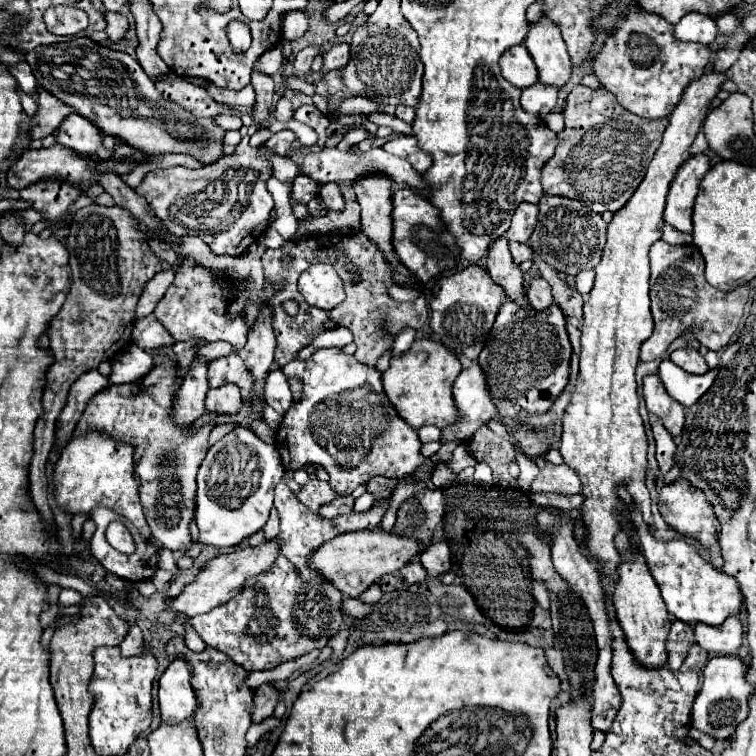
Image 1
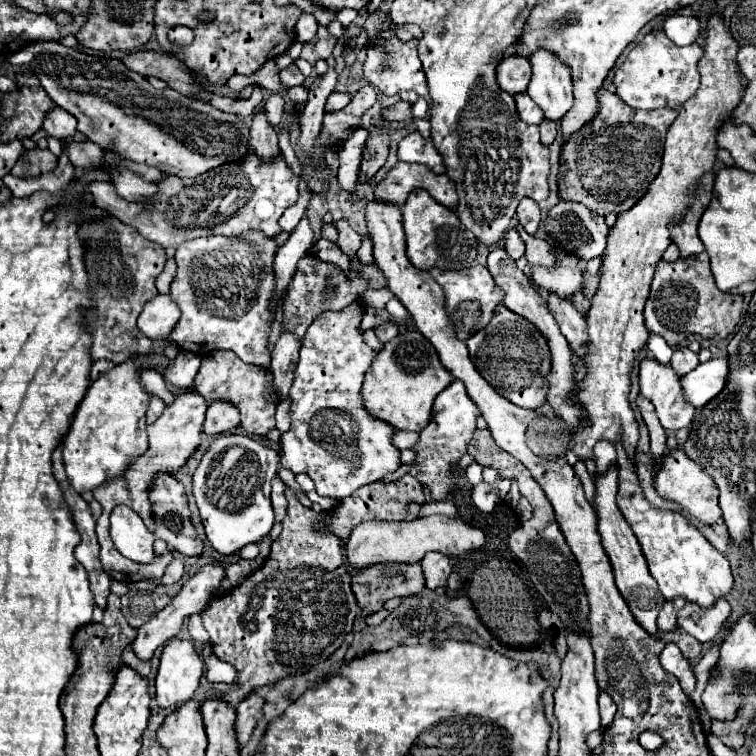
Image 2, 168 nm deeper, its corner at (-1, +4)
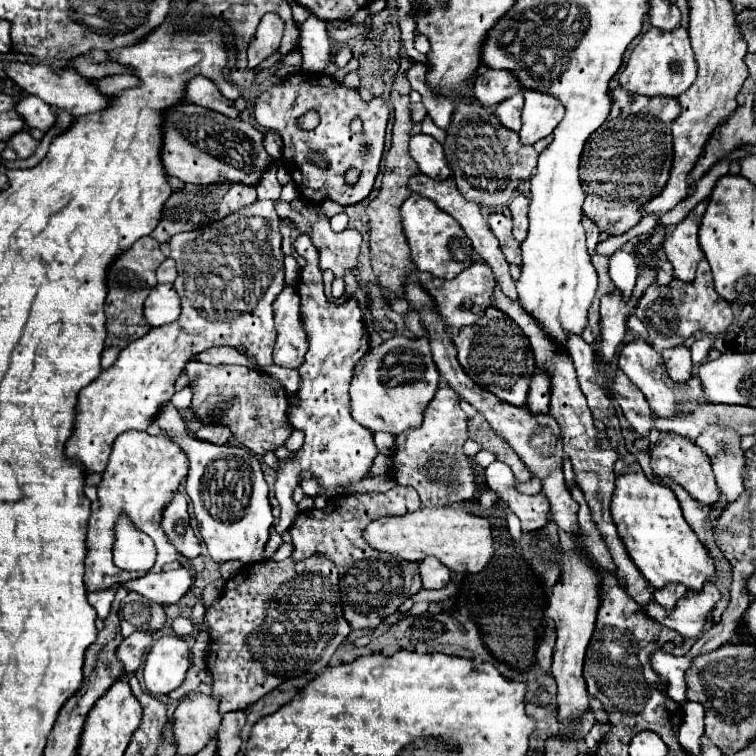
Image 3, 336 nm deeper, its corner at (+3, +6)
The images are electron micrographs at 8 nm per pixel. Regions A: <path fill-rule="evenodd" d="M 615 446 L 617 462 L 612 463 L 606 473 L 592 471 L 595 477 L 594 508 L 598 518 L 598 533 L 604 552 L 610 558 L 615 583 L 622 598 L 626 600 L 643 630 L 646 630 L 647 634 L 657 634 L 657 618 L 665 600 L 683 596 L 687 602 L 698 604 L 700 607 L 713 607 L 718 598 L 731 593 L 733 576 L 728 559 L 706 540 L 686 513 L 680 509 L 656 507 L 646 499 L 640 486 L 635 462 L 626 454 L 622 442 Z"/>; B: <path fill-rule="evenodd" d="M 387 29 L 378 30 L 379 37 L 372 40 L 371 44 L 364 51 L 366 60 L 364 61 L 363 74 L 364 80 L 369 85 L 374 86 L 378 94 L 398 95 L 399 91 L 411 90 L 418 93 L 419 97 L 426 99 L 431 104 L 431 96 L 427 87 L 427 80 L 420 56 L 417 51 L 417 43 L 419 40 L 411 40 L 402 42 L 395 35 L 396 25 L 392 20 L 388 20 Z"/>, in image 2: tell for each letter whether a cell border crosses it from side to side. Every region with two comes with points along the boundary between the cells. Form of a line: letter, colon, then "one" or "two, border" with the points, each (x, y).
A: two, border (617, 462), (617, 507), (629, 524), (645, 558), (648, 572), (664, 600)
B: one

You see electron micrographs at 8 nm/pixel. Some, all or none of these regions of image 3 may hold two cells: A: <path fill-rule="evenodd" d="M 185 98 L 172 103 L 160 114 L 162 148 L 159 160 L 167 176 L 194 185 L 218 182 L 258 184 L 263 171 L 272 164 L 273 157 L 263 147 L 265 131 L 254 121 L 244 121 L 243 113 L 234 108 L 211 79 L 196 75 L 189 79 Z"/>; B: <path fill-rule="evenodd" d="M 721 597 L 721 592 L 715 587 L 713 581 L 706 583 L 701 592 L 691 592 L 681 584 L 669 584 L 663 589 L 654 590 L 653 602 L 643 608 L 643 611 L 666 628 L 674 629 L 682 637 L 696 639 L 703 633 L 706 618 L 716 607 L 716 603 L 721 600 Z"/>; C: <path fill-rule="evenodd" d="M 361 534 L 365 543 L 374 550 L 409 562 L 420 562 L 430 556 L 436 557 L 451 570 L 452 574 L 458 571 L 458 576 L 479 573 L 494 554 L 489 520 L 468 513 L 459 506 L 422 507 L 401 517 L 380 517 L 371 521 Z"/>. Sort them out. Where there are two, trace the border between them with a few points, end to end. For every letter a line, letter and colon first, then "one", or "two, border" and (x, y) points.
A: two, border (184, 99), (221, 112), (227, 116), (242, 117)
B: two, border (690, 591), (682, 596), (670, 609), (664, 608), (655, 601), (653, 602)
C: one

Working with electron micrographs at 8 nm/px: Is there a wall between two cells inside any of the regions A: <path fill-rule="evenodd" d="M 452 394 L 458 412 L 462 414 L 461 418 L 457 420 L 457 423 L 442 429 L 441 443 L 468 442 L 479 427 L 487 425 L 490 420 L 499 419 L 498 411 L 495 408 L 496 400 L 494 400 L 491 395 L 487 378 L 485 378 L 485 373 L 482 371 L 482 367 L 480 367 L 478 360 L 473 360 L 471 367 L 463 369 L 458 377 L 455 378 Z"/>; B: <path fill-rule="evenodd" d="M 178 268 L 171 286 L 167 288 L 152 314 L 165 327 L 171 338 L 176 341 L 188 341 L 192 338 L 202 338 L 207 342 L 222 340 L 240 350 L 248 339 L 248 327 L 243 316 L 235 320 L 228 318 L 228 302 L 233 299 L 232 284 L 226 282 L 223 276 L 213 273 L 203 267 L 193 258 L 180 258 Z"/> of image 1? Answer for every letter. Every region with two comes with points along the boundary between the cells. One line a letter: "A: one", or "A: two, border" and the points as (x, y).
A: one
B: one

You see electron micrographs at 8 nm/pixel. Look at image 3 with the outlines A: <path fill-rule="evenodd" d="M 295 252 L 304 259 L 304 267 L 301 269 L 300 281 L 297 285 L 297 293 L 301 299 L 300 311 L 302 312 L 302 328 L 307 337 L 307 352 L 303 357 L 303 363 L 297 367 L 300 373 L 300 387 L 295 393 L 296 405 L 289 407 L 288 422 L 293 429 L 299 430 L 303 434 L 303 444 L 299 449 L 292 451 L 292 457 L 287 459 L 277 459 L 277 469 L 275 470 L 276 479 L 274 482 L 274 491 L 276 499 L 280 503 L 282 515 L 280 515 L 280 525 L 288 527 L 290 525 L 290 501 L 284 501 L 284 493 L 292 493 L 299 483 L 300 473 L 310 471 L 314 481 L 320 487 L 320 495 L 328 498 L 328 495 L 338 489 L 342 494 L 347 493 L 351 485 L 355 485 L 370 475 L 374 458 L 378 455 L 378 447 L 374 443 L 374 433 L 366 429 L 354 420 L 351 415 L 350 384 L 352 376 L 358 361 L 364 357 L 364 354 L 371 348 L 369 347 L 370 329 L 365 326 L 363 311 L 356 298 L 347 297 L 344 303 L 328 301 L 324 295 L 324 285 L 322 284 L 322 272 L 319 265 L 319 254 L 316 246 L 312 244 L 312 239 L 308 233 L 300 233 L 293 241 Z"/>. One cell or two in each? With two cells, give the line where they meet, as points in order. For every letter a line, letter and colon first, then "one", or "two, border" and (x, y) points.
A: one

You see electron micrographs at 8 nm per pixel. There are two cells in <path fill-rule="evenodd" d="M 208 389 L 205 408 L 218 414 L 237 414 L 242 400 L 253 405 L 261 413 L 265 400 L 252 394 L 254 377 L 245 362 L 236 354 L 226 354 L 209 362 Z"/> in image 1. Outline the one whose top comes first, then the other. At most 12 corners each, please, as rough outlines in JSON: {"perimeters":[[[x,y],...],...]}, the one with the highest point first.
{"perimeters":[[[236,354],[209,362],[210,388],[239,386],[242,400],[261,413],[265,400],[252,394],[254,377]],[[239,386],[208,389],[205,408],[237,414],[242,402]]]}

